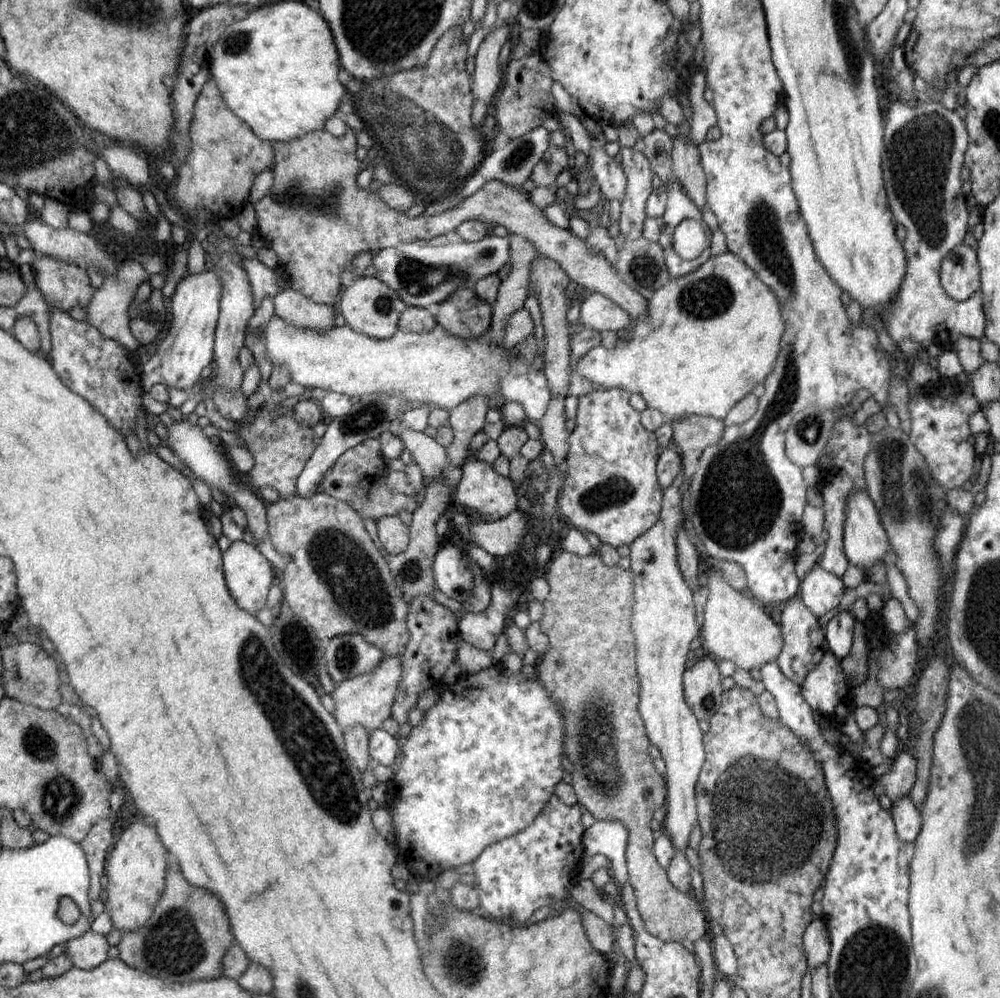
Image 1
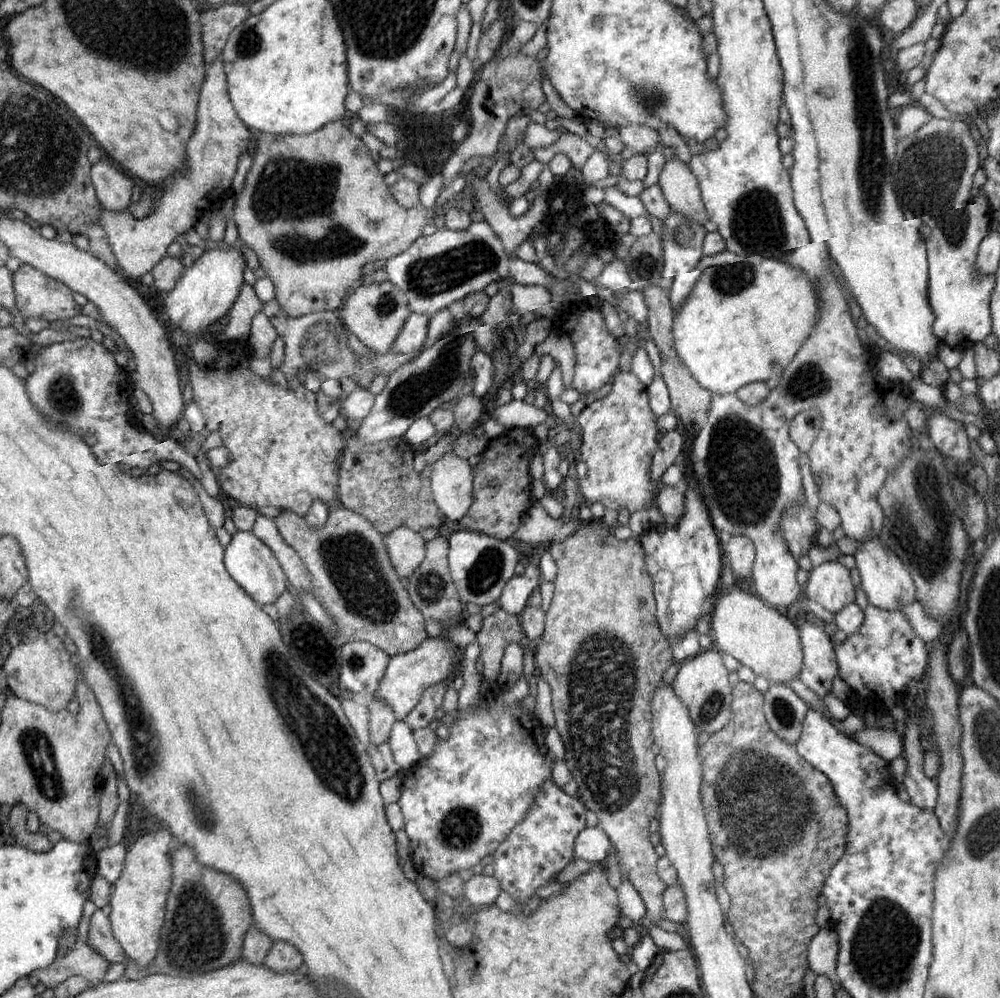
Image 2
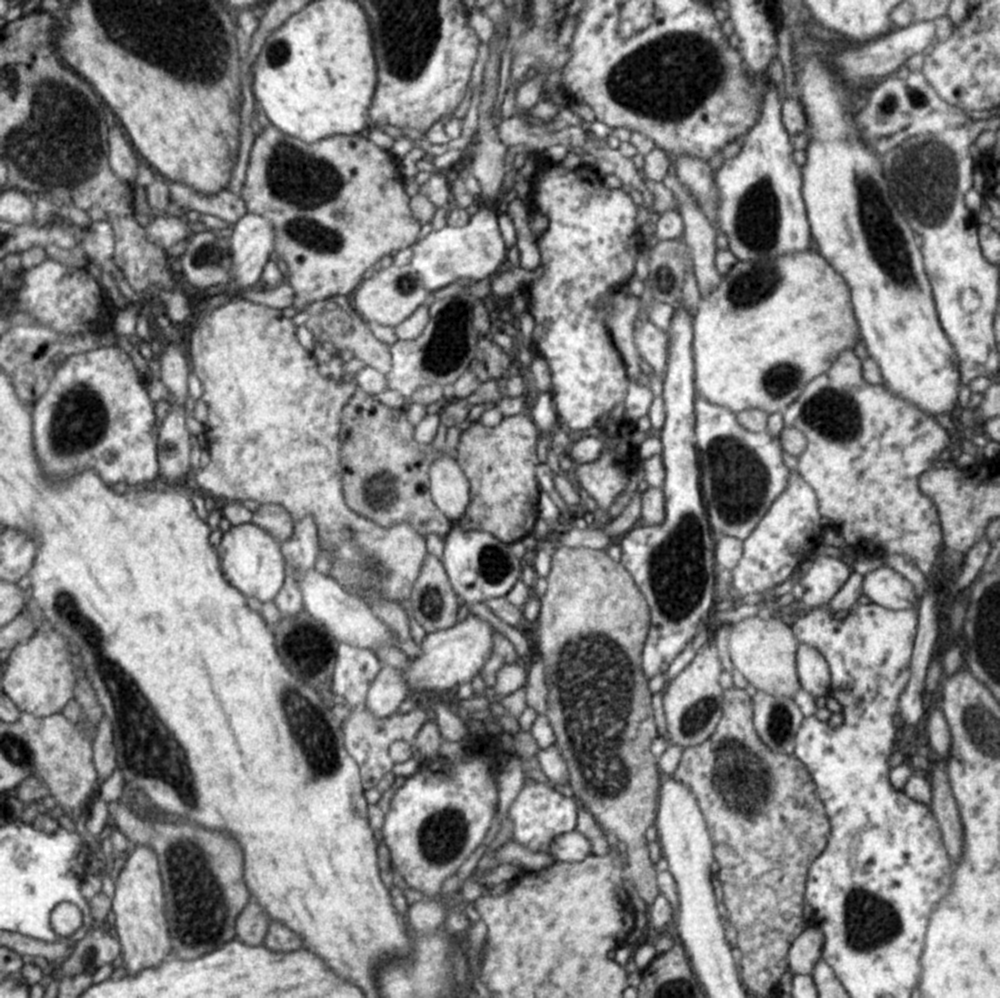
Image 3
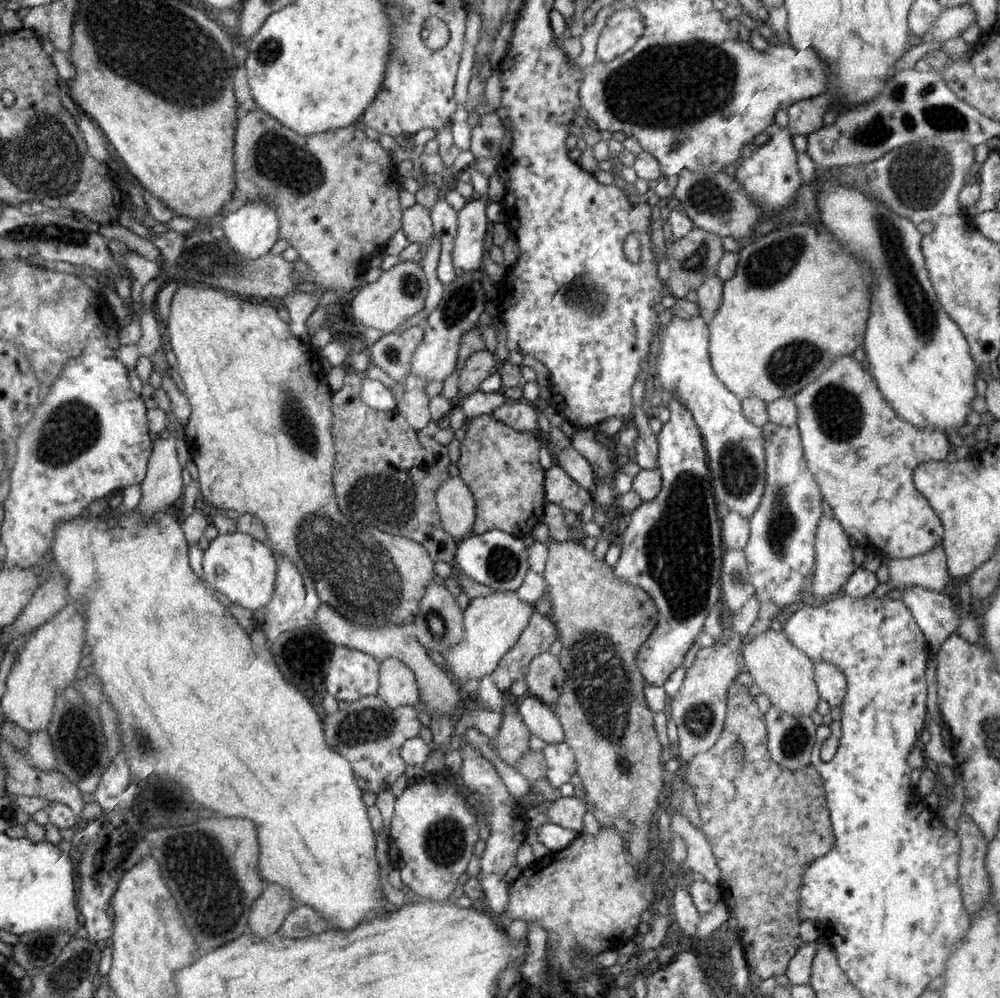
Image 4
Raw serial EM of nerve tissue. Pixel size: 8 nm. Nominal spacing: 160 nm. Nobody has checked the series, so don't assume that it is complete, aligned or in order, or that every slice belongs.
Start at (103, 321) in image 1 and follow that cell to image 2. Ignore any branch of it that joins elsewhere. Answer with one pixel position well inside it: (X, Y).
(220, 138)

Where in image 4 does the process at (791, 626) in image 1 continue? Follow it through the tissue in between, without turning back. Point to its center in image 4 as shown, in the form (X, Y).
(830, 683)

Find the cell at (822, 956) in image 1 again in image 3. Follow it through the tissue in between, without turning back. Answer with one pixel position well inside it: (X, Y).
(804, 952)

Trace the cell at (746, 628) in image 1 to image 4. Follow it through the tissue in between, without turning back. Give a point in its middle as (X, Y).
(783, 673)

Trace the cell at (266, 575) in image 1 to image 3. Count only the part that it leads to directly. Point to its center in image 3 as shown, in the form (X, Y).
(250, 558)

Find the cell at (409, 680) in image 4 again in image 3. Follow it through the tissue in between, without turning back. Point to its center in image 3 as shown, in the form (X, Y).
(389, 690)

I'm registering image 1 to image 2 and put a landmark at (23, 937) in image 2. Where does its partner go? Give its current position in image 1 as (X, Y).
(14, 927)

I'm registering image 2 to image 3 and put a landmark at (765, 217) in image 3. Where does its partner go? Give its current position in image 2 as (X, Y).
(759, 211)

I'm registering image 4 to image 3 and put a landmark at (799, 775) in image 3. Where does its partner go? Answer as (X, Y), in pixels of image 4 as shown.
(806, 777)

